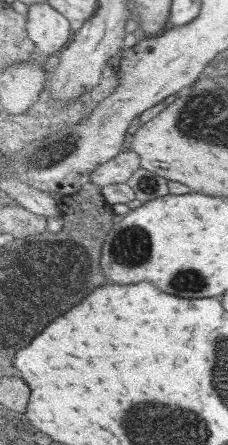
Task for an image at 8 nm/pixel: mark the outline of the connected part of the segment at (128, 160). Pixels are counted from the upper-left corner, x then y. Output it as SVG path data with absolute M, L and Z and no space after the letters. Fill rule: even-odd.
M132 149L124 150L110 162L98 167L92 175L92 182L102 188L112 184L126 183L141 167L140 153L136 153Z

